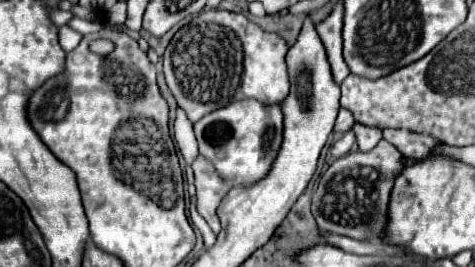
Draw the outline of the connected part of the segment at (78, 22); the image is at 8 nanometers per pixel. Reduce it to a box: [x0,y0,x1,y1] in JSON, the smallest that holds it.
[68,17,100,35]

